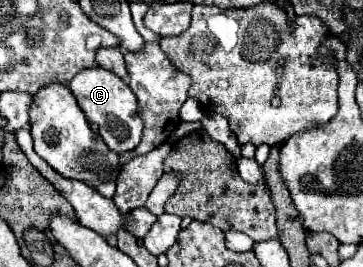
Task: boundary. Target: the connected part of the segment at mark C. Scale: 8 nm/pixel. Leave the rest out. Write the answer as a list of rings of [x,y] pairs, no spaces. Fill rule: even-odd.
[[[96,66],[96,68],[88,68],[88,70],[78,72],[68,82],[68,88],[74,94],[74,98],[78,100],[78,106],[84,112],[84,116],[88,118],[88,122],[98,126],[98,134],[110,146],[110,150],[122,154],[122,152],[128,152],[140,144],[144,122],[138,114],[138,100],[124,80],[120,80],[112,72]]]

